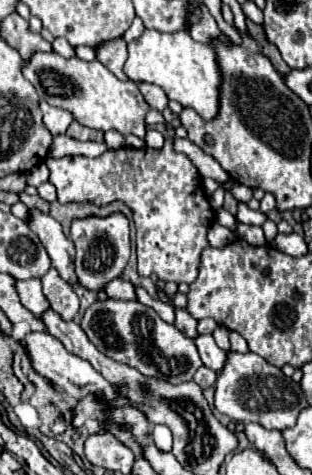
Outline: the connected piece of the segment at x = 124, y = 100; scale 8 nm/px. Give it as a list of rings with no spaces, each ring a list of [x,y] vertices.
[[[37,52],[31,62],[25,64],[25,76],[35,86],[41,100],[51,106],[63,108],[73,114],[73,118],[95,130],[117,130],[121,134],[145,136],[145,114],[149,112],[147,102],[143,100],[135,82],[121,82],[109,68],[101,62],[85,62],[81,58],[61,58],[57,52]]]

